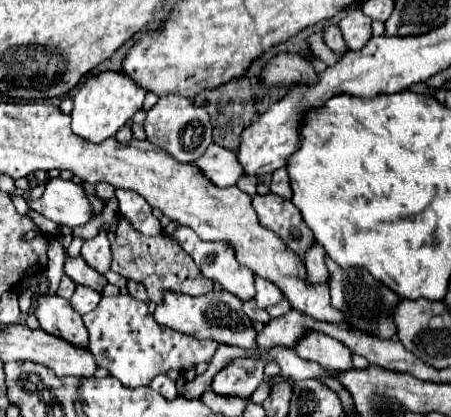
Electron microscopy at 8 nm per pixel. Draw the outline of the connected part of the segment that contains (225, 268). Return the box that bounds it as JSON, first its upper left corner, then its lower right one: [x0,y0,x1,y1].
[174,226,256,300]

